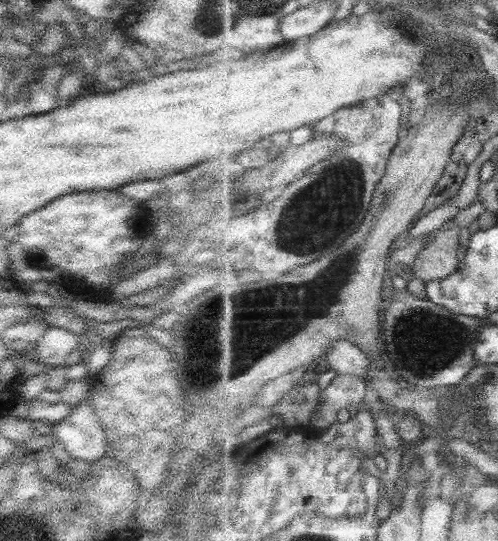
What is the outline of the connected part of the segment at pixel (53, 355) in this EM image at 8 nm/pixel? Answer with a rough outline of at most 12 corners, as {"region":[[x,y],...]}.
{"region":[[51,327],[37,342],[39,361],[48,369],[64,366],[81,348],[81,338]]}

